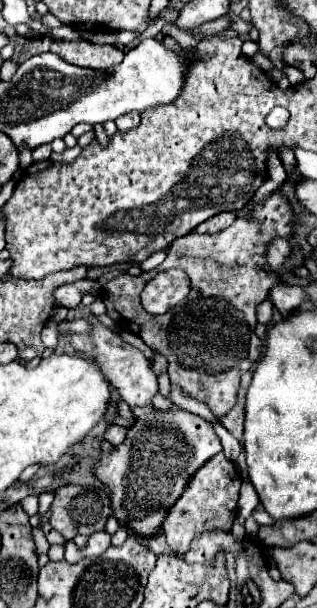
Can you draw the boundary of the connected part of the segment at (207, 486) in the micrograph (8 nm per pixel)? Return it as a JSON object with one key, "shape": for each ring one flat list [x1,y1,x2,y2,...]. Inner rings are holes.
{"shape":[[224,453,214,455,192,475,192,481,188,481,188,487,184,487,184,493,180,499,172,505,172,511,168,511,164,519,164,535,168,545,178,553,184,555,196,535,202,535,202,531,230,531,232,521,236,519,236,503,238,503,238,491,240,491,242,479,238,475,238,469,232,461,224,457]]}

